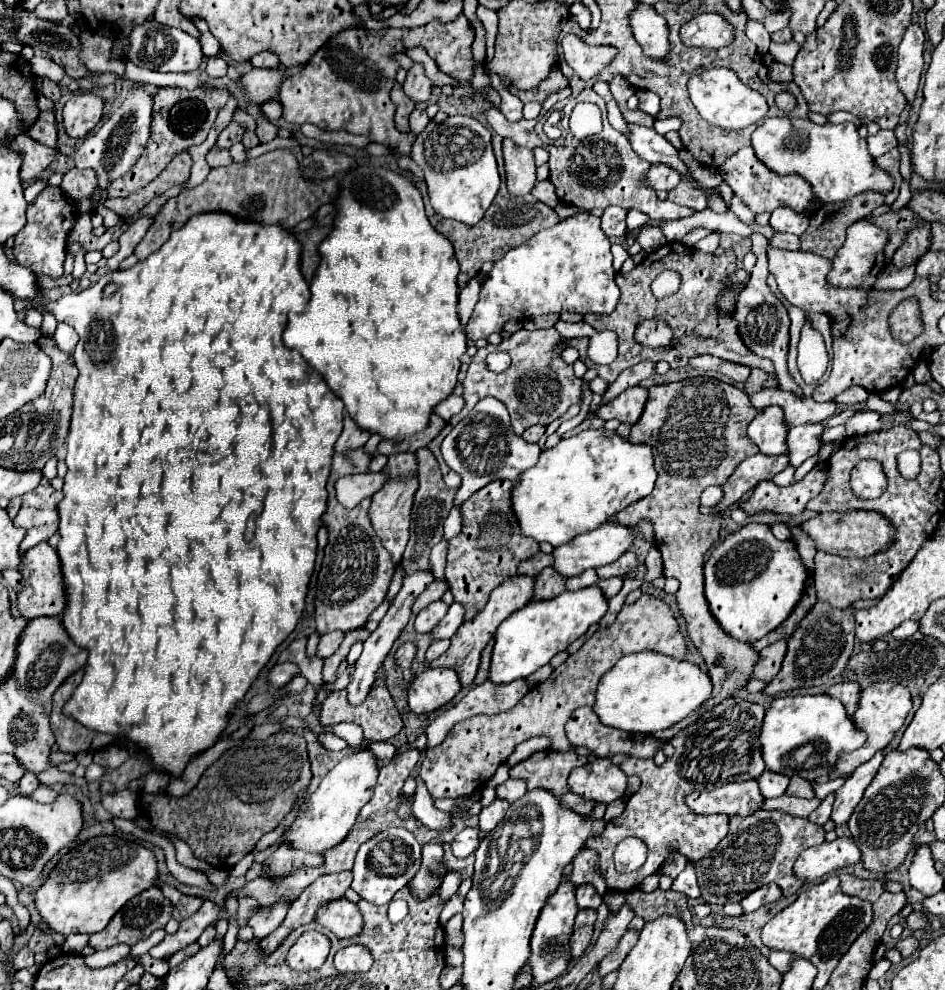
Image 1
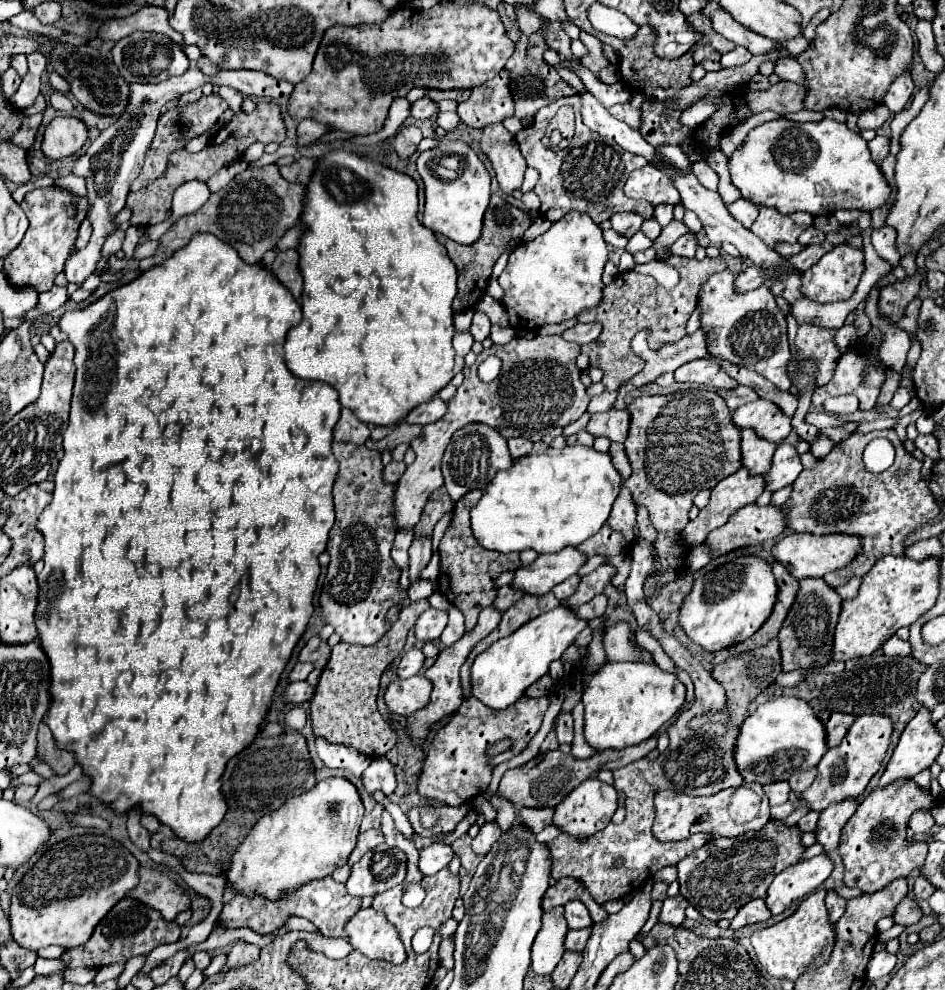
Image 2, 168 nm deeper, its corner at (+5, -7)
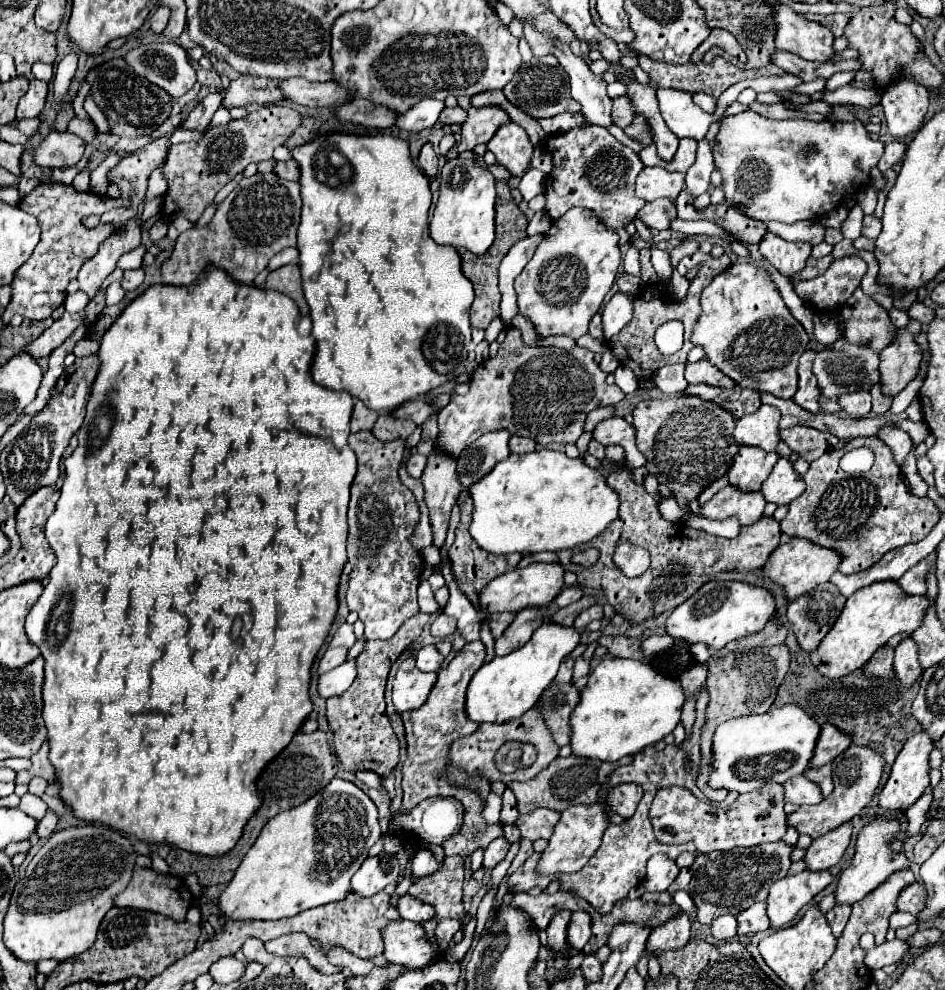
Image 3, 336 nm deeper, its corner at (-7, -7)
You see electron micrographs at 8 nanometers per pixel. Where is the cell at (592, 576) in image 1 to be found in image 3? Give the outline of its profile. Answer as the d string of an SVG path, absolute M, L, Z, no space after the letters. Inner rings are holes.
M565 587L565 589L555 597L555 603L557 603L559 607L567 607L567 605L579 601L581 597L583 597L583 589L581 589L581 587Z

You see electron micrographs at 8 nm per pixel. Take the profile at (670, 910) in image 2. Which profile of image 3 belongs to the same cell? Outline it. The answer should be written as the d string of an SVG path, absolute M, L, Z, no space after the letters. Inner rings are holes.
M679 911L677 915L673 915L671 919L667 919L665 923L657 925L651 931L647 939L647 951L659 955L665 949L683 947L689 941L689 931L691 931L691 921L687 913Z

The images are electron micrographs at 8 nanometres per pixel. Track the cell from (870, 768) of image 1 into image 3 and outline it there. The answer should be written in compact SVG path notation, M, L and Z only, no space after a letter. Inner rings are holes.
M847 821L841 827L837 827L835 831L829 831L825 835L817 837L805 855L807 869L821 871L821 869L831 869L833 865L837 865L849 845L851 829L853 829L853 823Z

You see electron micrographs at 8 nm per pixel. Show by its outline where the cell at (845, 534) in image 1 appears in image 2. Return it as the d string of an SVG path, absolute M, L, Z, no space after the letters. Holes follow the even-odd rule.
M787 533L785 537L781 537L775 547L771 549L771 555L777 563L783 563L785 567L789 567L789 573L801 581L807 577L823 577L829 571L841 569L847 563L851 563L855 559L855 555L859 553L861 541L855 535L811 535L811 533Z

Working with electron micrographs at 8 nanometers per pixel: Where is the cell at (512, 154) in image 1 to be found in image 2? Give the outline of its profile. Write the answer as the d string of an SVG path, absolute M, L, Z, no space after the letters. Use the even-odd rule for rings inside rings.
M495 123L483 129L479 147L485 153L485 157L491 161L499 187L505 193L519 189L523 183L523 173L527 169L527 163L517 147L515 137L501 123Z

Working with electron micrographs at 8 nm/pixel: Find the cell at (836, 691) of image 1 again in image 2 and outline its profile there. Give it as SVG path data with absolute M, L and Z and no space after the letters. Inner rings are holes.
M819 711L817 717L825 723L825 735L827 735L827 747L837 747L849 727L853 725L855 717L853 715L843 715L835 711Z

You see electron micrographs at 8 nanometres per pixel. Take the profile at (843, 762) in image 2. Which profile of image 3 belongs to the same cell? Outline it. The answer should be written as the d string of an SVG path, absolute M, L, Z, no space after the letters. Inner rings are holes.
M851 745L849 749L845 749L837 759L833 759L833 793L829 797L825 797L821 803L817 805L803 805L797 811L793 811L787 819L787 823L791 827L795 827L799 833L807 833L813 839L817 839L819 835L825 835L827 831L839 827L841 823L853 819L855 815L861 813L861 809L865 805L871 803L873 793L881 781L883 769L885 769L885 759L881 751L869 749L869 747L861 747L861 745Z

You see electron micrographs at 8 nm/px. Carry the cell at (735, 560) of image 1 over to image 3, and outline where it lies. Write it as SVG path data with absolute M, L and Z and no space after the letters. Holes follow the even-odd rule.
M709 581L701 591L691 595L685 603L675 607L667 619L667 633L687 643L705 643L709 649L719 651L727 643L761 631L775 611L775 595L767 587L737 583L737 581Z

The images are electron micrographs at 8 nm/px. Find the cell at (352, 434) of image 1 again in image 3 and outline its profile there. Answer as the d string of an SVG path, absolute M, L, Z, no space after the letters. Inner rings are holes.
M359 399L355 401L355 407L353 407L353 415L351 415L351 431L357 433L357 431L371 431L375 421L377 421L377 413L375 411L369 411L369 407L365 407Z

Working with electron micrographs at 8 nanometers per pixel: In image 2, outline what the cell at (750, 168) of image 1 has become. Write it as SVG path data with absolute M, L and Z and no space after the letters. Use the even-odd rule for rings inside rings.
M759 207L759 217L751 225L751 231L757 233L757 237L763 243L769 243L769 247L775 247L777 243L797 243L797 237L811 223L813 223L813 217L809 213L781 215L775 209Z

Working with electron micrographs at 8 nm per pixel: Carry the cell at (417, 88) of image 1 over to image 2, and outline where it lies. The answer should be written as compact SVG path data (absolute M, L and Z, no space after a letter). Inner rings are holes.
M421 99L421 101L417 101L417 103L411 105L411 115L415 119L421 119L421 121L423 119L431 119L437 113L439 113L439 105L435 101L431 101L431 99Z

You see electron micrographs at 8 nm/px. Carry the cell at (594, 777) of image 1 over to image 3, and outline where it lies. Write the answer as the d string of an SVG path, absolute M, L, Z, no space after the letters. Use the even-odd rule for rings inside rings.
M595 801L591 805L577 805L577 807L569 807L561 813L559 823L555 825L553 837L549 839L549 847L543 851L541 861L537 871L541 875L553 875L553 873L575 873L579 871L589 859L591 855L597 851L597 847L601 845L603 833L609 827L609 813L605 811L603 801Z

